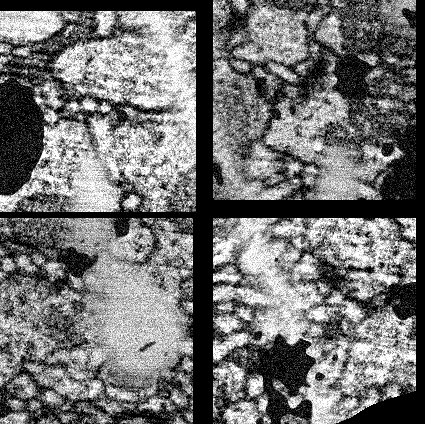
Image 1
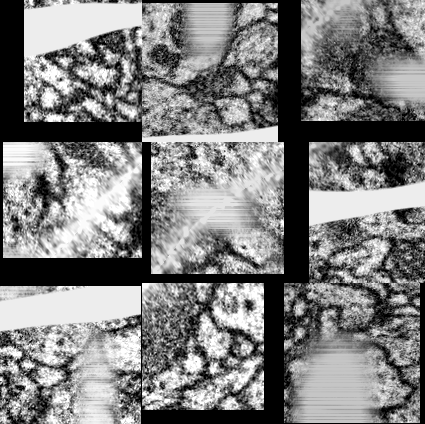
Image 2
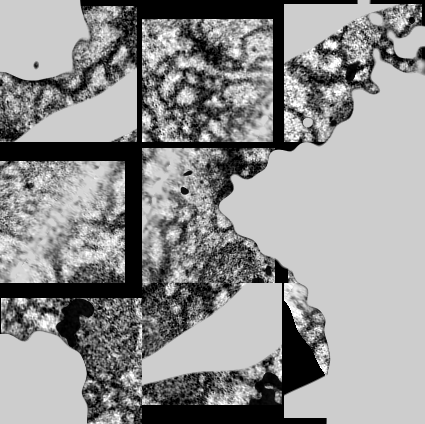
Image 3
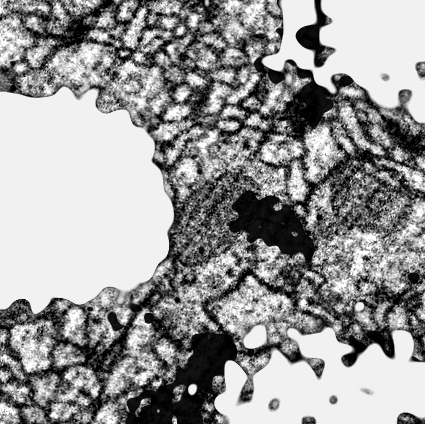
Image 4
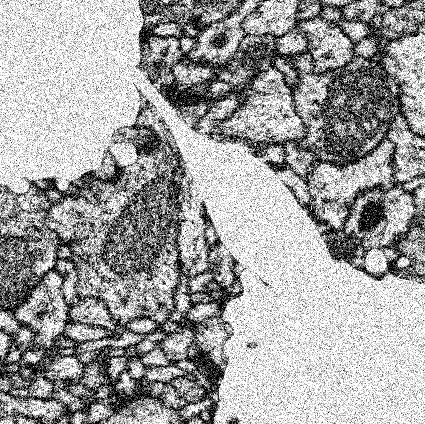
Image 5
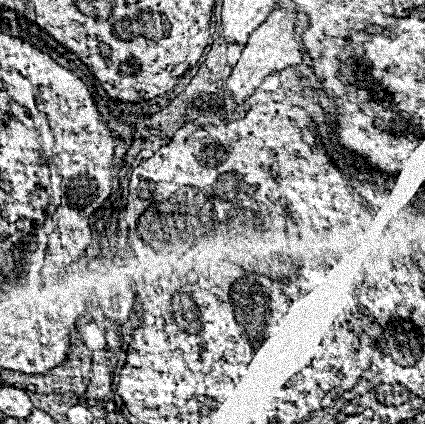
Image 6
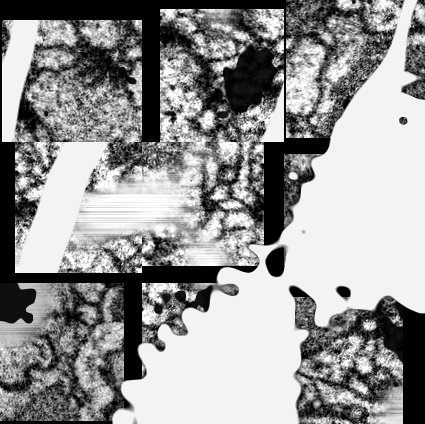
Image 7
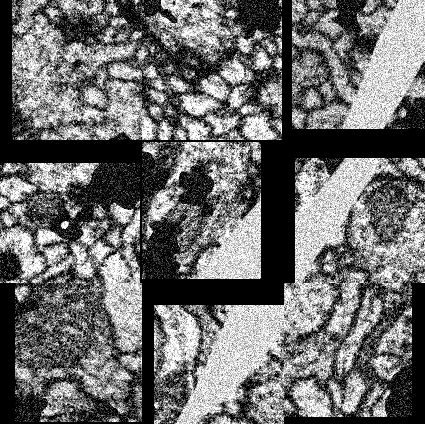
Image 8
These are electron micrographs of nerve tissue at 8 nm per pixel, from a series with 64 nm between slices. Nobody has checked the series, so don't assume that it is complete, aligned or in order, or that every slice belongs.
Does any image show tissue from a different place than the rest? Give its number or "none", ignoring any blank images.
6

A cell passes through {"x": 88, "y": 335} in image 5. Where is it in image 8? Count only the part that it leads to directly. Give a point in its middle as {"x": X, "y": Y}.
{"x": 296, "y": 116}

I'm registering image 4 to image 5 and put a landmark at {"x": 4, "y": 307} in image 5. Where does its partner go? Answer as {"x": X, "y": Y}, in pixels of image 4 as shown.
{"x": 364, "y": 165}

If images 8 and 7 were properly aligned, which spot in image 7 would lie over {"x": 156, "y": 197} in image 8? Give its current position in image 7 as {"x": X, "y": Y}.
{"x": 193, "y": 165}

